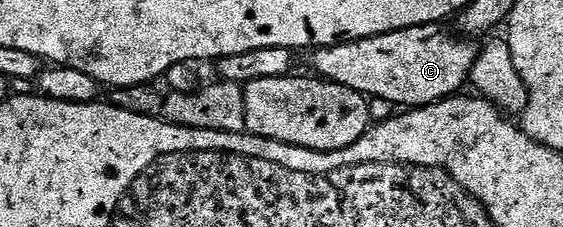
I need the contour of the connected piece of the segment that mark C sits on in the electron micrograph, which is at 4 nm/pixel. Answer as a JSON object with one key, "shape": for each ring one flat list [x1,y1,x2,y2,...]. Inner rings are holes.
{"shape":[[439,25,406,27,368,39,317,47,310,52,311,67,315,70,312,72,328,83,345,85,371,99,383,99,399,109,433,105,450,95,460,94,468,86,477,54,477,47,471,44,474,42,470,38,443,29]]}

